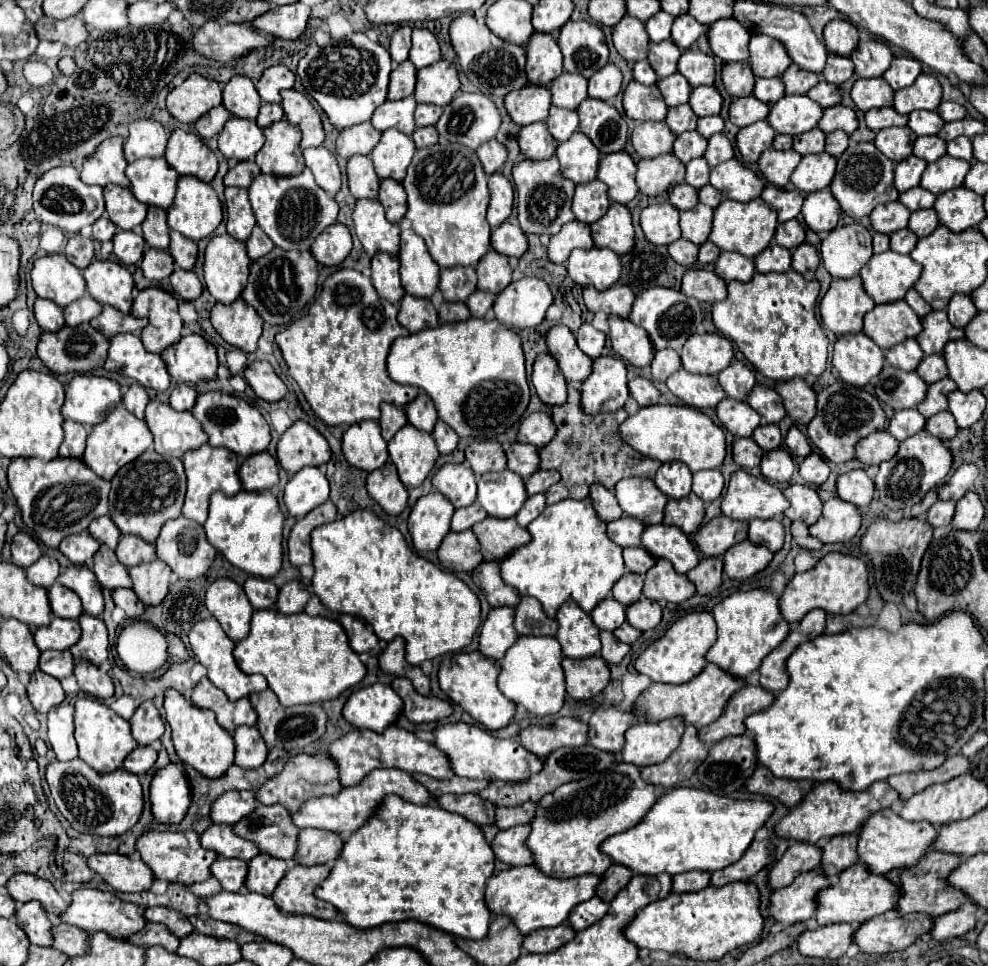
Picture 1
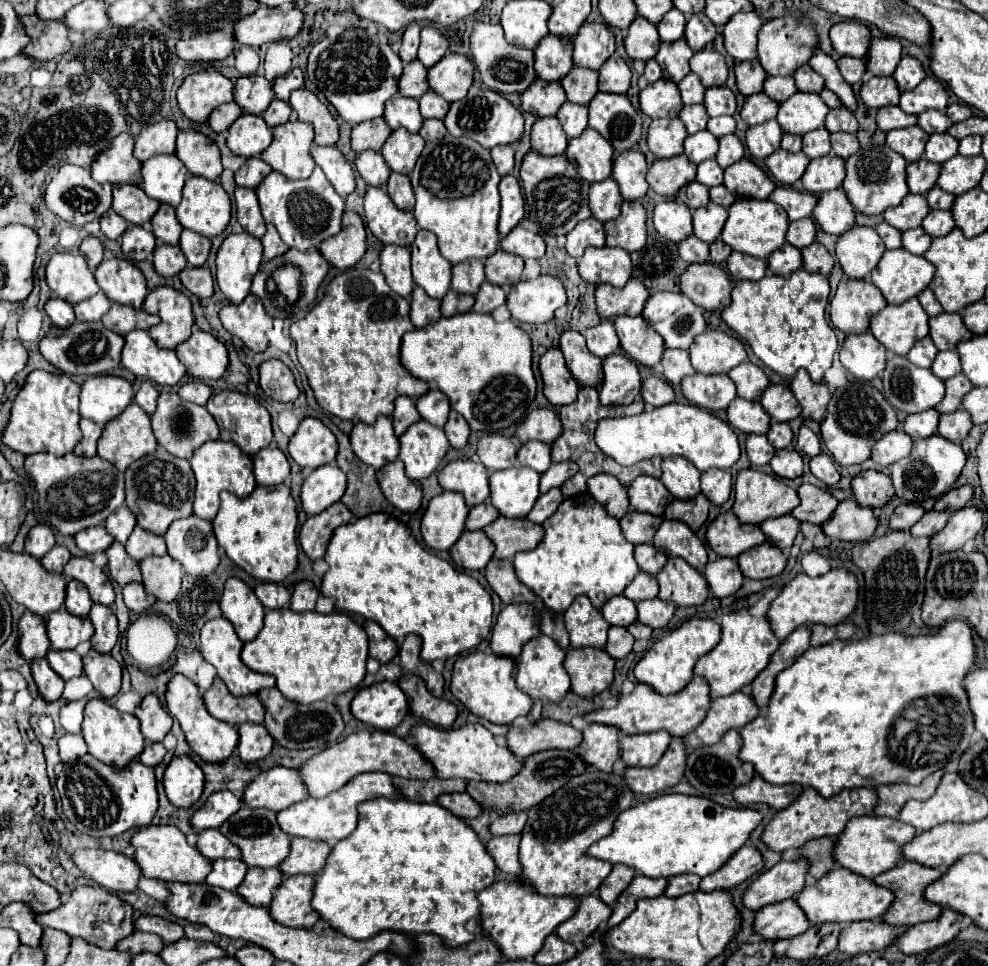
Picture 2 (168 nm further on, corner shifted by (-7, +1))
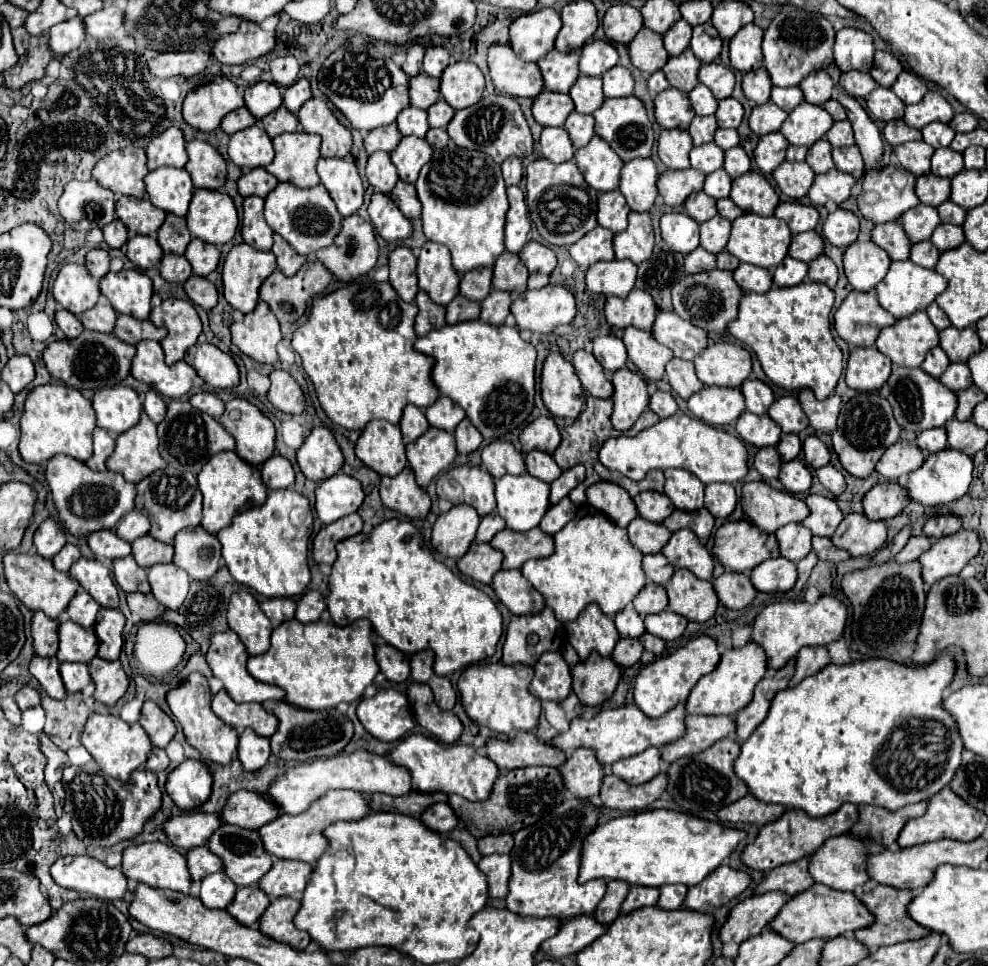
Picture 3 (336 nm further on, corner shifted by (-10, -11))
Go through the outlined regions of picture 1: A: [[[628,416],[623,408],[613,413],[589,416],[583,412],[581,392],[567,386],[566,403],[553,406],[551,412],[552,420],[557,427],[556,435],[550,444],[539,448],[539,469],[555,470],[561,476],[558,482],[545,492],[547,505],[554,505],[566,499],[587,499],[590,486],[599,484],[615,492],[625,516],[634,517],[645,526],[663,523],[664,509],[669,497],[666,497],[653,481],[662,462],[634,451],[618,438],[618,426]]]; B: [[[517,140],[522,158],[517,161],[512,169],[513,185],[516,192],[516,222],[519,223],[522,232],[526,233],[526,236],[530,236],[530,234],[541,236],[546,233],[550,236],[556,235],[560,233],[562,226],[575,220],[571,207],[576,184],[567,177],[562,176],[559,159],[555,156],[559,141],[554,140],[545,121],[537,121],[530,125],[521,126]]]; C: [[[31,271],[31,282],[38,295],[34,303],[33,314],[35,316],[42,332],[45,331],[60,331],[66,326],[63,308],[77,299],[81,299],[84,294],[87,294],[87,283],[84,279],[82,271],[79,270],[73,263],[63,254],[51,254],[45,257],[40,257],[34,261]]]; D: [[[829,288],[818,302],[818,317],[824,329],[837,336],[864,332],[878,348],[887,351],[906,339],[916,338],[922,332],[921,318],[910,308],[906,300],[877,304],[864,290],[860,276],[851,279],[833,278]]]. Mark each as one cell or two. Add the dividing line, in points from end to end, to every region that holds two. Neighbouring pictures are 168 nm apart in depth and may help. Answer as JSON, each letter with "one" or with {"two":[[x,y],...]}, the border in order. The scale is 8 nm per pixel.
{"A":{"two":[[652,478],[640,476],[622,478],[615,485],[615,491]]},"B":{"two":[[554,156],[541,159],[522,158]]},"C":{"two":[[38,298],[49,298],[63,307]]},"D":{"two":[[876,303],[862,318],[863,331]]}}

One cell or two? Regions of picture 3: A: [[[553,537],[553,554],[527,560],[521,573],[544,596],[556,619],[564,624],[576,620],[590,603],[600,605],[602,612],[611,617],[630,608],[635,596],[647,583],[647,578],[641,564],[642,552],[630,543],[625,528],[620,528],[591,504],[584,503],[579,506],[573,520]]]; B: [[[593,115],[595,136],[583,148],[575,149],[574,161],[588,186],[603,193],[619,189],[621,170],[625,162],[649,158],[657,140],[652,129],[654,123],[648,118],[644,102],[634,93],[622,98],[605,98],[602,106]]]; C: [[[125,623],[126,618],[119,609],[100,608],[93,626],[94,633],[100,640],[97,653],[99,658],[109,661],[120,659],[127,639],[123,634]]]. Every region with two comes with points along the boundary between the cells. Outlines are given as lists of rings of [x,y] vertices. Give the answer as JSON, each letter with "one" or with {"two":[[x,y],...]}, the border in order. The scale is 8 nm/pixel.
{"A":"one","B":{"two":[[595,135],[599,135],[624,163]]},"C":"one"}

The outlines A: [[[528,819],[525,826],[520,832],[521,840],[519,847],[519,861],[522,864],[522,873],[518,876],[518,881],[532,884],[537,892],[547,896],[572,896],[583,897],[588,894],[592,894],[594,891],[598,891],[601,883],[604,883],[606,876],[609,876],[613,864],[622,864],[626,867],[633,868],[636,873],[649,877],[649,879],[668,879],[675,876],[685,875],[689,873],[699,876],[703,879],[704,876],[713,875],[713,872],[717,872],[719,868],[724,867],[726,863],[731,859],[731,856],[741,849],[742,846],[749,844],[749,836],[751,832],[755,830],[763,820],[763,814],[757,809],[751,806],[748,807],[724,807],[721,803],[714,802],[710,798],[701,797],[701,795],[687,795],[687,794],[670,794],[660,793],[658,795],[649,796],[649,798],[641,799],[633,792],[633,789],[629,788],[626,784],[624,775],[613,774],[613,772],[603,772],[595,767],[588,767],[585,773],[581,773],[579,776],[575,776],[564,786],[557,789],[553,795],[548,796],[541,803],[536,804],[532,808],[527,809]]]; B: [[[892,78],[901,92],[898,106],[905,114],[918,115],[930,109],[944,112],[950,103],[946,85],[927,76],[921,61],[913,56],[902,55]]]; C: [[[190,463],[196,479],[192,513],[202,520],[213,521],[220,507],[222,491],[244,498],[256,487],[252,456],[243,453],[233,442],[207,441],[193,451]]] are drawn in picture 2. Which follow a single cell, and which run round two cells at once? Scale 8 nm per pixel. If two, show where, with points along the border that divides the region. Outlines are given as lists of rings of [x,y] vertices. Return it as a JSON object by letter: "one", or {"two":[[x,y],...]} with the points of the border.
{"A":{"two":[[639,801],[625,809],[616,818],[612,830],[588,848],[589,855],[612,864]]},"B":{"two":[[927,76],[912,90],[905,90],[901,93]]},"C":"one"}

